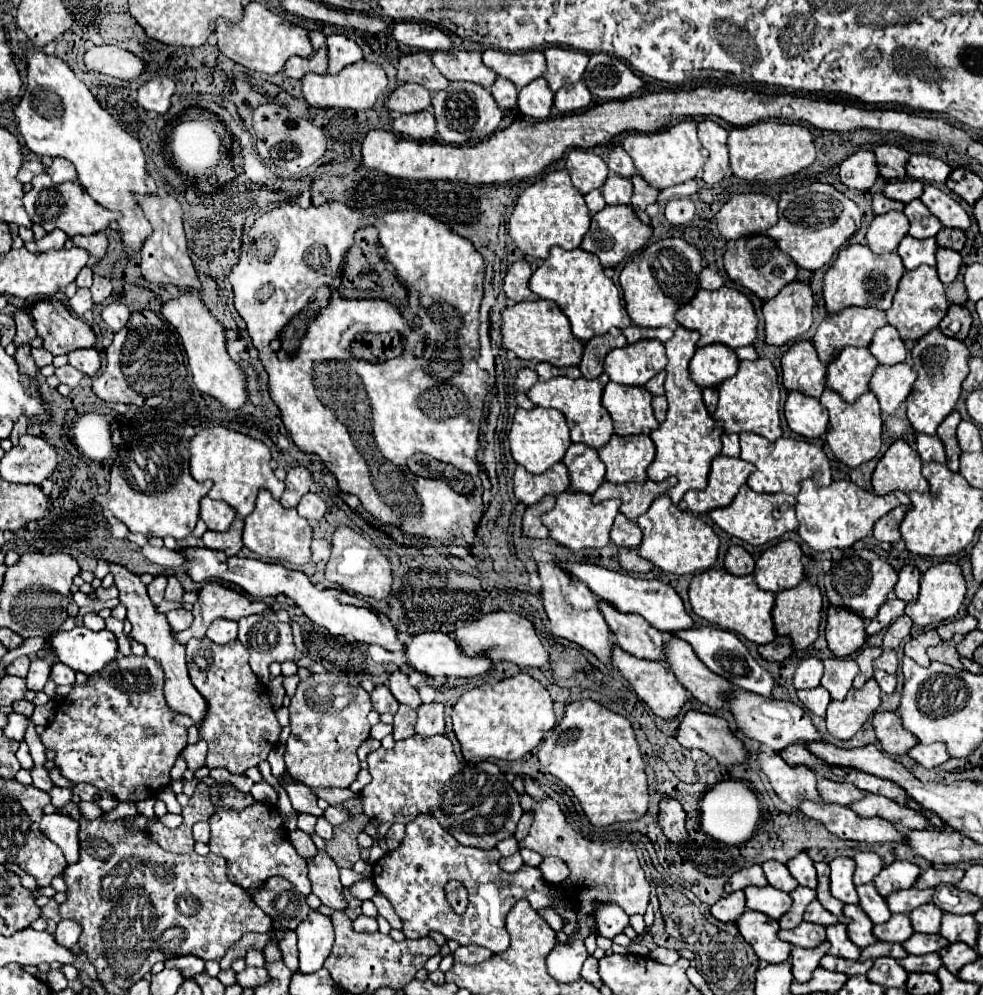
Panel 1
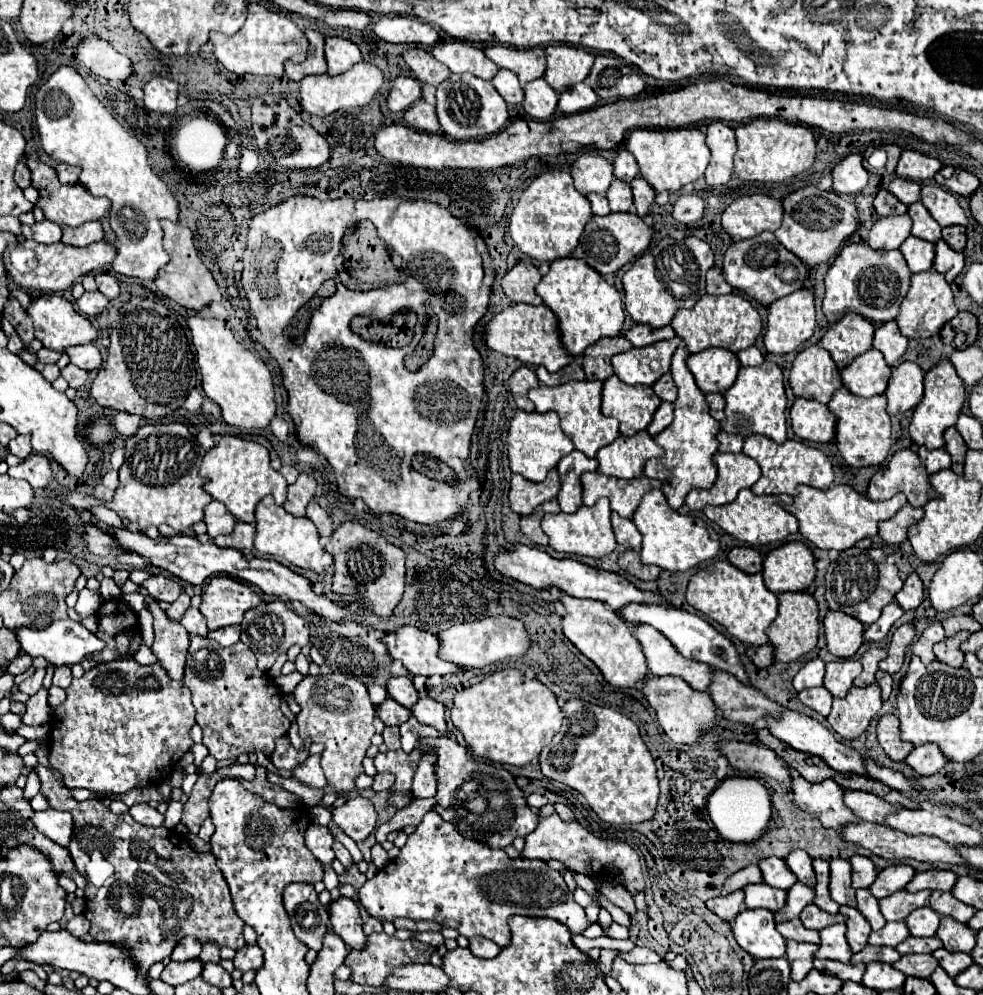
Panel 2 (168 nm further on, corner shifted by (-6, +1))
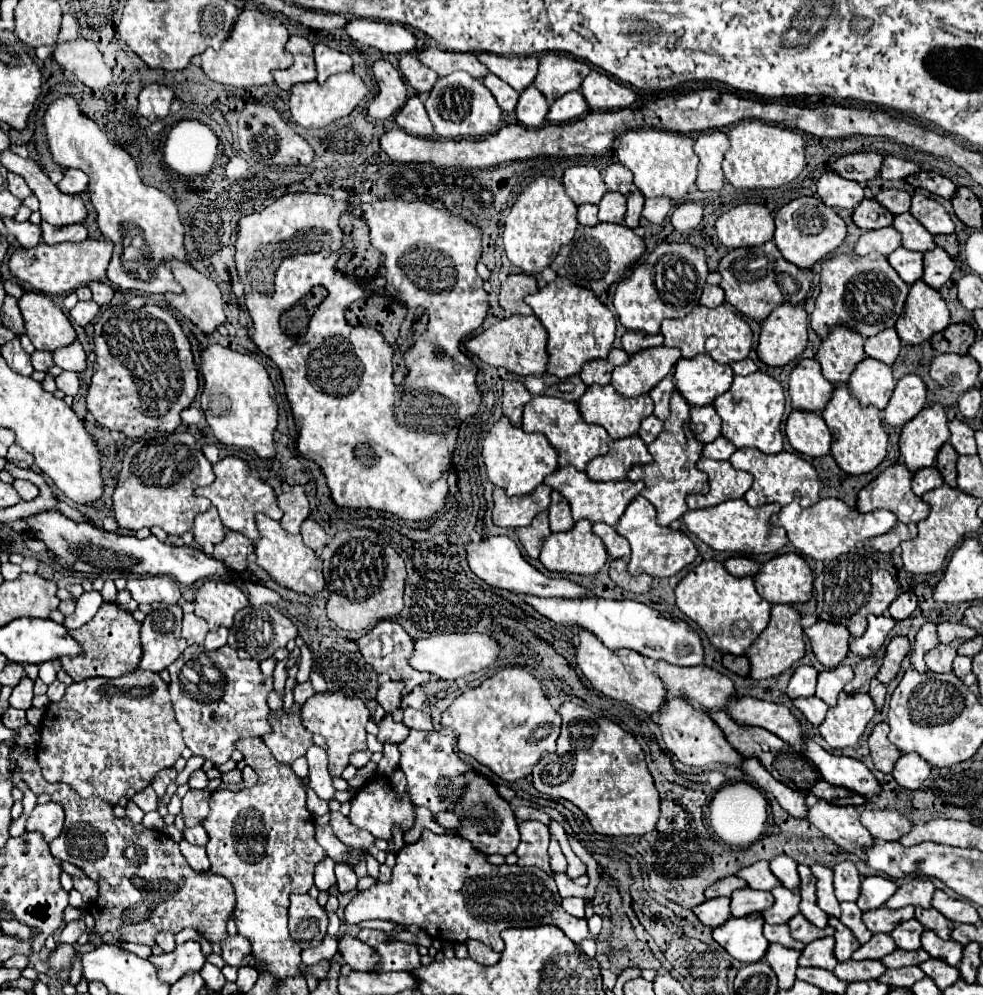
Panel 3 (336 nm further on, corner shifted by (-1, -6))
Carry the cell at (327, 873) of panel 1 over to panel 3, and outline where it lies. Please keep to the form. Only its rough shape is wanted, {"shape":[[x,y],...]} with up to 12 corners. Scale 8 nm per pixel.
{"shape":[[353,935],[339,939],[339,953],[353,971],[373,971],[375,949]]}

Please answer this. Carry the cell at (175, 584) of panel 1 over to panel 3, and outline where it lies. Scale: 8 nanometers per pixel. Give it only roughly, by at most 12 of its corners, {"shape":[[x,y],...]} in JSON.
{"shape":[[151,607],[140,629],[141,669],[159,673],[179,657],[183,611]]}

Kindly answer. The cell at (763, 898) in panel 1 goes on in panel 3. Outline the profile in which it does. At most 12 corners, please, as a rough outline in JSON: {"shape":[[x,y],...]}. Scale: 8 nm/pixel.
{"shape":[[733,891],[731,913],[747,917],[773,907],[767,891]]}

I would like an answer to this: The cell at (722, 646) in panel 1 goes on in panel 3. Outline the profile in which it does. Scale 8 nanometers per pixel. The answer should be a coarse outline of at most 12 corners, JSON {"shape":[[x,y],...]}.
{"shape":[[525,597],[609,649],[695,667],[699,633],[639,601]]}

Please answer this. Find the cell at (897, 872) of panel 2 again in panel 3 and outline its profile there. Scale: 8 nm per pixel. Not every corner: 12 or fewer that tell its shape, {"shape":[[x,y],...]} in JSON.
{"shape":[[865,877],[857,905],[863,911],[883,907],[897,891],[885,877]]}

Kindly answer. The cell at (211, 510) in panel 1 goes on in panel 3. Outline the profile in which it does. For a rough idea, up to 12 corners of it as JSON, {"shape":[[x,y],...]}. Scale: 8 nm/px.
{"shape":[[215,507],[195,517],[193,535],[201,547],[225,537]]}

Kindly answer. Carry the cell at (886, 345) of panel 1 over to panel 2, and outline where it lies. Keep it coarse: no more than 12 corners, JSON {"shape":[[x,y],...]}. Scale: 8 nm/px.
{"shape":[[846,244],[824,276],[822,312],[878,324],[892,366],[908,338],[896,320],[912,272],[900,250]]}

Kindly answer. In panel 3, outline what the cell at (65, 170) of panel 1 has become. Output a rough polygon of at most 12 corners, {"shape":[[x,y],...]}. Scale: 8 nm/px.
{"shape":[[67,169],[57,183],[61,193],[79,195],[87,189],[81,169]]}

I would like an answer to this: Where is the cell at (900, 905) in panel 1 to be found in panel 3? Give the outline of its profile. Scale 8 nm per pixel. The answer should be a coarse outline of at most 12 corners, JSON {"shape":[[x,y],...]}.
{"shape":[[879,907],[865,911],[863,921],[873,933],[891,933],[913,919],[915,907]]}

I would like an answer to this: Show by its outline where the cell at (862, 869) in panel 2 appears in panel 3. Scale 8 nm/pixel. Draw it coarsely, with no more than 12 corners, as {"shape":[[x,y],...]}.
{"shape":[[853,861],[833,867],[839,901],[857,901],[861,875]]}

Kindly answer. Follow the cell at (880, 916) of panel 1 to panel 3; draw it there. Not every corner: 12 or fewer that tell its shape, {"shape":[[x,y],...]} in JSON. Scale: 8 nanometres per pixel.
{"shape":[[855,901],[841,903],[841,921],[859,943],[873,933],[863,923],[863,911]]}

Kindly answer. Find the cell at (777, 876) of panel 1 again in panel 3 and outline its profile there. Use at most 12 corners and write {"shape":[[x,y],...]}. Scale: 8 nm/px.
{"shape":[[757,861],[737,873],[751,889],[771,891],[779,879],[769,861]]}

